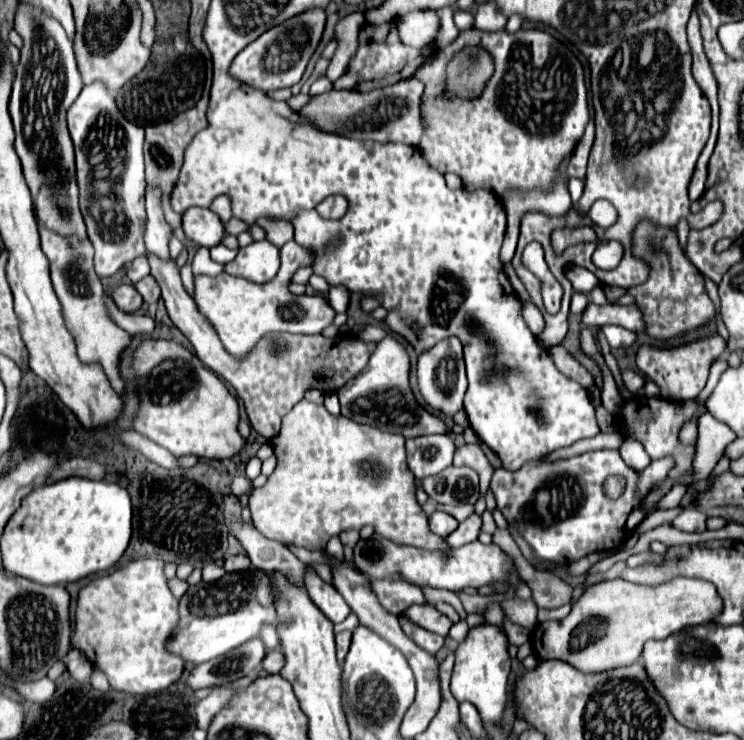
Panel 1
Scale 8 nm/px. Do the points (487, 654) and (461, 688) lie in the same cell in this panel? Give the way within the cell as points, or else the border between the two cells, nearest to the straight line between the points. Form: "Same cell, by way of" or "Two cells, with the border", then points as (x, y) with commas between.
Same cell, by way of (468, 670)

